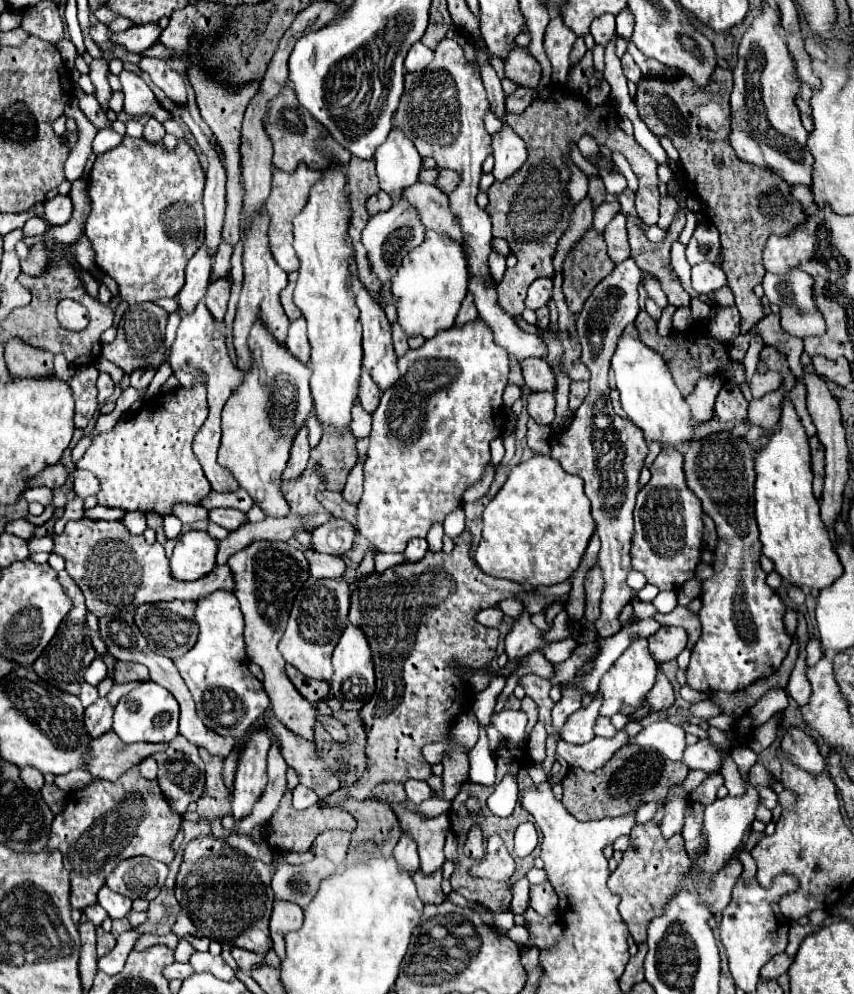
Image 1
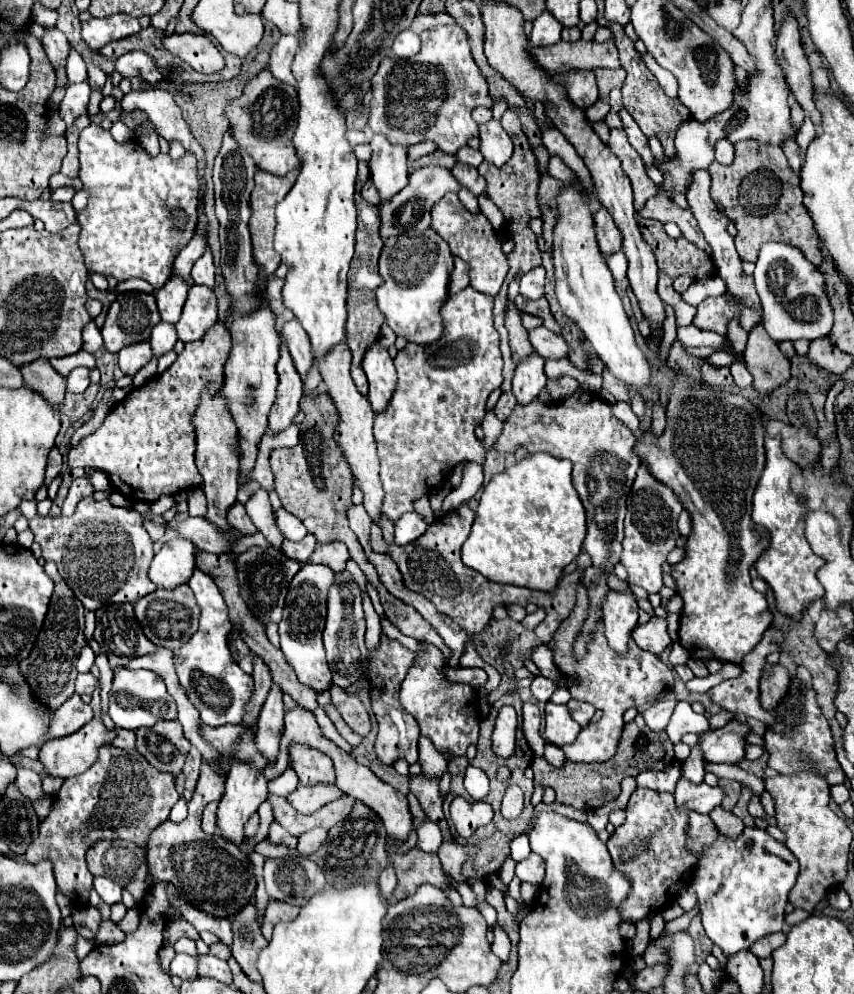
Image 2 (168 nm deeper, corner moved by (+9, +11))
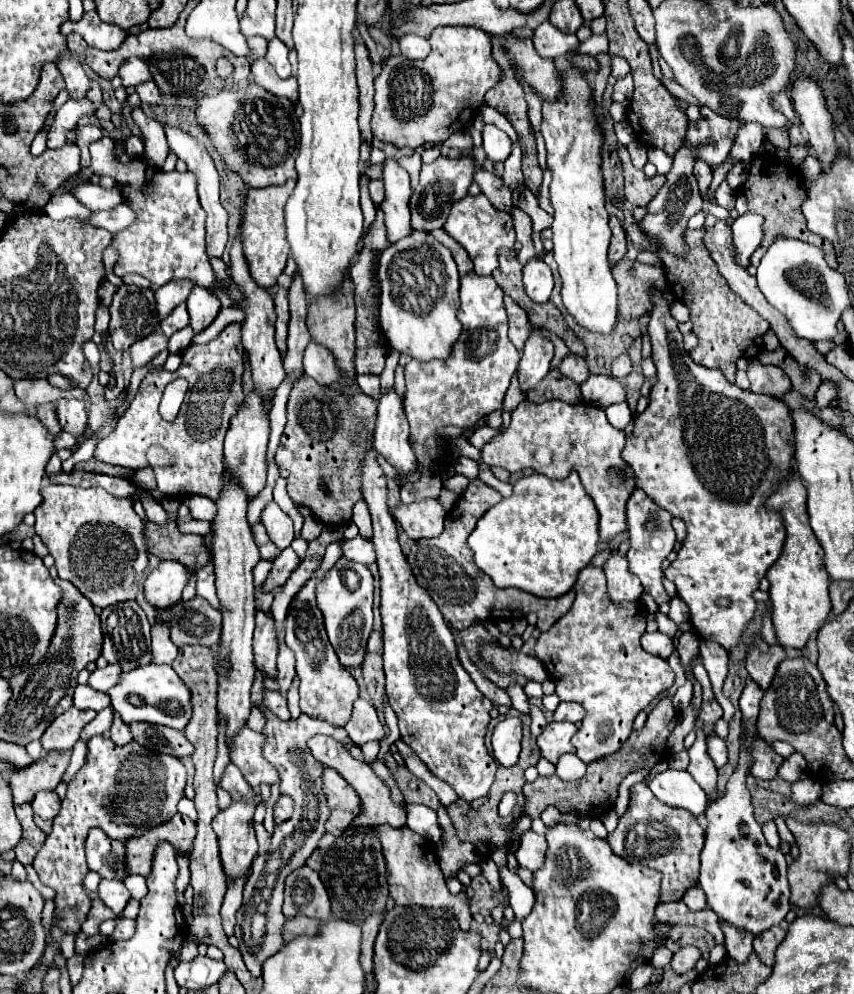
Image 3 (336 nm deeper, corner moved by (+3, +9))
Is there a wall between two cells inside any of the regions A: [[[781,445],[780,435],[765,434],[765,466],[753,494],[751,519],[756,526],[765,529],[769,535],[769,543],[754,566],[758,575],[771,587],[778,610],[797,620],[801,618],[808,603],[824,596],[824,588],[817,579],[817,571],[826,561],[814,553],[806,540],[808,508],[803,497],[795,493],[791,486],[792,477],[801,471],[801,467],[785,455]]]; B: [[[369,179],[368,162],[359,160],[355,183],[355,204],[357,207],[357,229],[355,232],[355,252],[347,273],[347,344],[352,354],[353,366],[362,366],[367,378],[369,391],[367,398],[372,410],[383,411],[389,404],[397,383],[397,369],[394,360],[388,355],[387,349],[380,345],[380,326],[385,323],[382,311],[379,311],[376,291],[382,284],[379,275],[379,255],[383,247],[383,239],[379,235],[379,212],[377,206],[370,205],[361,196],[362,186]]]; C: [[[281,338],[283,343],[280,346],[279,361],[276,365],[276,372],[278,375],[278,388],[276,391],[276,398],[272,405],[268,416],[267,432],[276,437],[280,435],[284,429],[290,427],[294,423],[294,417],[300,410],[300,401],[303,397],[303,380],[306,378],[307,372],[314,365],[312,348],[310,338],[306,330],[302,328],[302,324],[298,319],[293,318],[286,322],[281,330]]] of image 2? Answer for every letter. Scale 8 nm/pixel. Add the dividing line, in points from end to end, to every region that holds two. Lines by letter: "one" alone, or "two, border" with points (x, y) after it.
A: one
B: two, border (377, 340), (364, 351), (360, 362), (361, 365)
C: two, border (284, 341), (294, 368), (302, 380)

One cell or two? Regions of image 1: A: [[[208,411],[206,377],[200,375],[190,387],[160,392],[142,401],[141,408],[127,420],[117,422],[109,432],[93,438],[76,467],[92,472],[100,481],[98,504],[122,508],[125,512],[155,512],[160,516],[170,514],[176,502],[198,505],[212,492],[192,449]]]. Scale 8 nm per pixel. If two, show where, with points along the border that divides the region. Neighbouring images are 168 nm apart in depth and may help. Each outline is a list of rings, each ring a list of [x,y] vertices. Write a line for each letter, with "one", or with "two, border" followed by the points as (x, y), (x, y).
A: one

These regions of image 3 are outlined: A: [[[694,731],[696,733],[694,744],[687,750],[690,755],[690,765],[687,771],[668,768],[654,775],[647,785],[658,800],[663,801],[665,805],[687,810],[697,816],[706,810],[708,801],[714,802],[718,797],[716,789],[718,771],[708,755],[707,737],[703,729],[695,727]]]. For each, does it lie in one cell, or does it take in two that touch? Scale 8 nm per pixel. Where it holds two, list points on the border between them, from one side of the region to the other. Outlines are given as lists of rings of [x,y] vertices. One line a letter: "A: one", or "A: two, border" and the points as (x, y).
A: two, border (687, 769), (705, 792), (708, 800)

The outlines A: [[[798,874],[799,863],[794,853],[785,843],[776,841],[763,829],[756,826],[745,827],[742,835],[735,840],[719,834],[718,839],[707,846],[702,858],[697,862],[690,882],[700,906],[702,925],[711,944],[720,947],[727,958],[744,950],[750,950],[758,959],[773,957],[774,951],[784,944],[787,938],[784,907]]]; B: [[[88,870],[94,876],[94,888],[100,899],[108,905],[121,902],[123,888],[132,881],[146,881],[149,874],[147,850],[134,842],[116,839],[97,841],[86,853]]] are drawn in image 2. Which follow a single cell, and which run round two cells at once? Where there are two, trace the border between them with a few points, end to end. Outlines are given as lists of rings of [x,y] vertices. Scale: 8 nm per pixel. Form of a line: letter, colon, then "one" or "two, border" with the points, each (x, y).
A: two, border (785, 931), (766, 934), (756, 940), (749, 947), (750, 949)
B: two, border (94, 877), (96, 875), (107, 877), (122, 888)

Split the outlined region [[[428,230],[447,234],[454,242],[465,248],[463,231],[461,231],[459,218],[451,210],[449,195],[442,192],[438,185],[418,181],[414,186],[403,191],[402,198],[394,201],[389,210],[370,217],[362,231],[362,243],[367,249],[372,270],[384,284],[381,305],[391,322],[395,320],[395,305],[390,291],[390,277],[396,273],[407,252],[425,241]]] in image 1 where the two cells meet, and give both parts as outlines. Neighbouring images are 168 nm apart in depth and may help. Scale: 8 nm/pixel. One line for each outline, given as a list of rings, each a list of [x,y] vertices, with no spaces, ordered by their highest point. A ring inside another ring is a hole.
[[[418,181],[403,191],[402,197],[419,211],[425,229],[447,234],[465,248],[459,218],[451,210],[449,195],[442,192],[438,185]]]
[[[405,197],[400,198],[399,201],[394,201],[389,210],[370,217],[362,231],[362,243],[367,249],[372,270],[378,276],[379,281],[384,284],[381,305],[391,322],[395,320],[395,305],[390,291],[390,277],[396,273],[407,252],[420,246],[420,243],[425,241],[427,231],[428,229],[425,229],[419,211]]]

